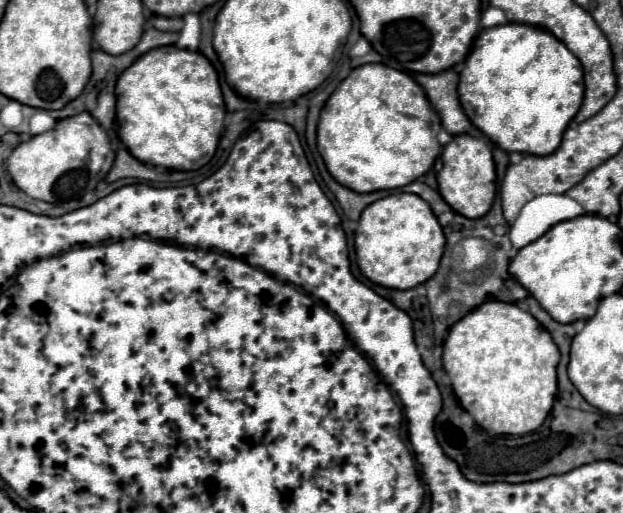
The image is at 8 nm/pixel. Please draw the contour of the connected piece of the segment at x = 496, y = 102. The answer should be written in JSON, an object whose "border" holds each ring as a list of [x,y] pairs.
{"border":[[[503,24],[483,28],[471,54],[465,60],[465,68],[459,78],[459,100],[469,120],[495,144],[507,152],[545,156],[557,150],[563,130],[577,114],[583,100],[583,70],[581,62],[557,40],[551,32],[527,24]]]}

